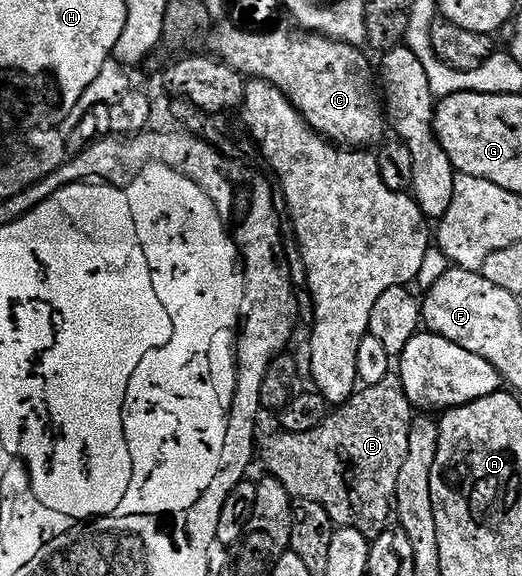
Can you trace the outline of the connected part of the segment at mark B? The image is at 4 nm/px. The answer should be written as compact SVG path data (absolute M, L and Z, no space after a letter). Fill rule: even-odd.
M384 383L377 386L365 387L360 391L354 393L353 397L345 402L344 405L340 406L336 411L330 412L328 418L324 424L318 426L317 429L313 429L310 433L288 433L288 432L278 432L278 437L273 437L265 445L265 450L260 450L259 457L265 460L265 470L264 472L268 476L274 477L286 488L289 492L291 498L296 499L298 502L303 501L314 501L322 505L327 511L327 515L331 515L334 526L337 527L347 527L347 528L357 528L359 531L368 535L377 535L382 531L388 530L389 525L394 518L397 517L397 492L399 491L399 473L403 471L403 465L405 460L409 455L409 444L411 443L411 433L413 431L413 426L409 424L409 410L413 407L410 402L405 405L405 400L408 399L404 390L400 384L394 383ZM345 445L349 445L349 493L345 493L345 485L341 485L341 471L342 471L342 458L345 457Z

